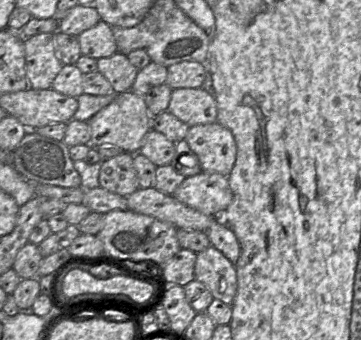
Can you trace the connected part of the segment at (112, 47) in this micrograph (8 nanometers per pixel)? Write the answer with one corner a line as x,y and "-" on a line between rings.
102,20
79,34
78,40
82,55
87,57
99,59
109,57
118,51
113,28

